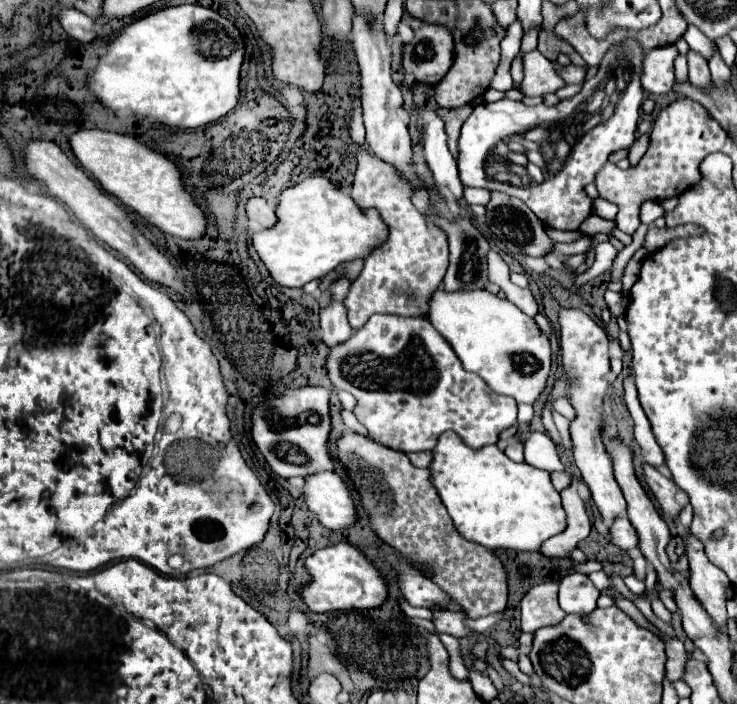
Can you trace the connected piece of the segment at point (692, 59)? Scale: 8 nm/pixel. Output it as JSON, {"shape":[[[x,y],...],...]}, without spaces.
{"shape":[[[693,50],[689,52],[687,60],[689,60],[689,82],[697,84],[697,88],[705,88],[705,84],[711,84],[711,74],[709,74],[707,60],[701,58]]]}

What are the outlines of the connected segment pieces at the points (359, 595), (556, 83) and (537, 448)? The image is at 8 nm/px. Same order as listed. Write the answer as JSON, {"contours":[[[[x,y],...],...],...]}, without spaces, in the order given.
{"contours":[[[[339,542],[317,550],[305,560],[305,568],[311,576],[311,582],[301,594],[313,612],[377,608],[389,598],[385,574],[375,568],[373,562],[351,542]]],[[[539,50],[527,52],[523,56],[523,66],[525,78],[521,84],[521,92],[525,92],[525,96],[541,96],[565,86],[565,80],[557,74],[555,64],[549,62]]],[[[531,432],[529,440],[525,442],[525,462],[541,470],[549,470],[549,472],[565,470],[559,460],[555,442],[543,432]]]]}

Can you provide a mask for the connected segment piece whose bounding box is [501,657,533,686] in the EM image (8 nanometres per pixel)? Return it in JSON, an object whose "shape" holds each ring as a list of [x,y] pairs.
{"shape":[[[501,657],[501,664],[522,684],[527,686],[531,686],[533,684],[532,679],[521,672],[516,662],[513,662],[512,660],[509,660],[505,657]]]}

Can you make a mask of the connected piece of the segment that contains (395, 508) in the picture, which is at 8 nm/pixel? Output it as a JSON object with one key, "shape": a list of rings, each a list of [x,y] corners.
{"shape":[[[349,432],[339,440],[335,458],[347,468],[353,484],[359,488],[361,506],[369,514],[371,528],[377,536],[411,562],[429,566],[433,582],[463,606],[465,612],[433,608],[433,624],[439,632],[457,638],[471,636],[473,632],[465,626],[465,618],[481,618],[505,610],[507,578],[501,560],[485,546],[465,540],[455,530],[447,508],[441,504],[441,498],[429,480],[427,468],[415,468],[405,454],[385,448],[355,432]]]}

